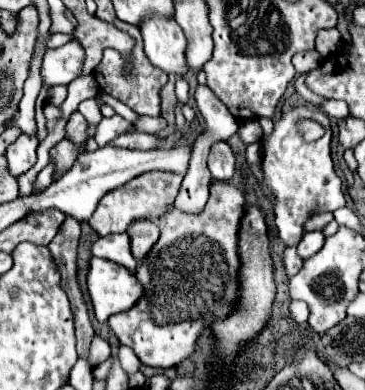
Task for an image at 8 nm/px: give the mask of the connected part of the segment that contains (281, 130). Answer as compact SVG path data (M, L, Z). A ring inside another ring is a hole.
M295 107L283 113L279 121L275 121L275 129L271 137L265 141L263 149L263 183L265 187L273 193L275 197L275 223L281 241L287 247L299 245L303 237L303 223L309 219L313 213L323 213L323 211L335 211L339 207L345 207L345 195L343 195L343 185L341 179L333 171L333 161L331 161L331 127L329 127L329 117L323 115L315 107ZM301 119L313 119L323 125L325 135L313 143L307 143L299 135L299 121Z

